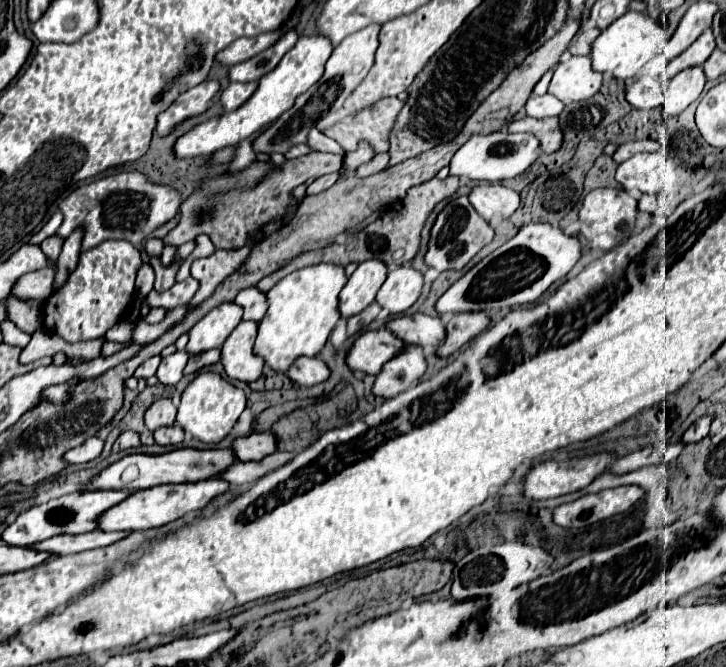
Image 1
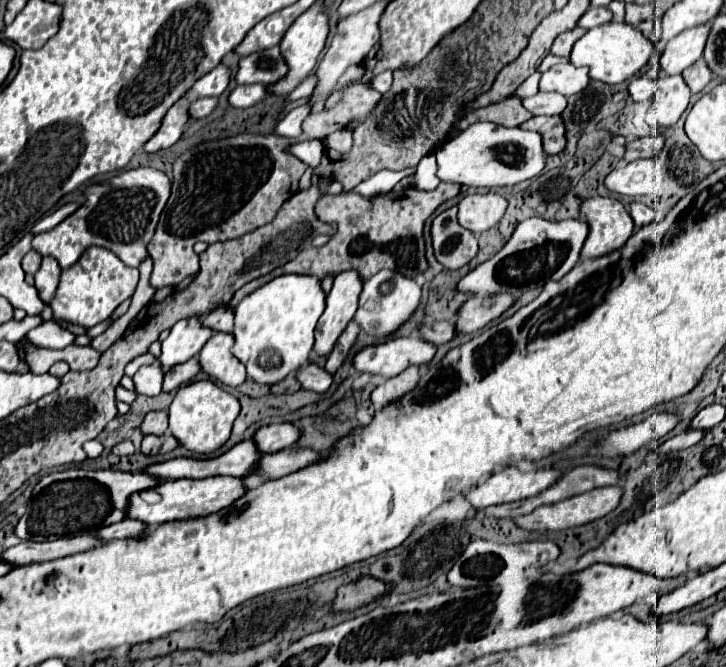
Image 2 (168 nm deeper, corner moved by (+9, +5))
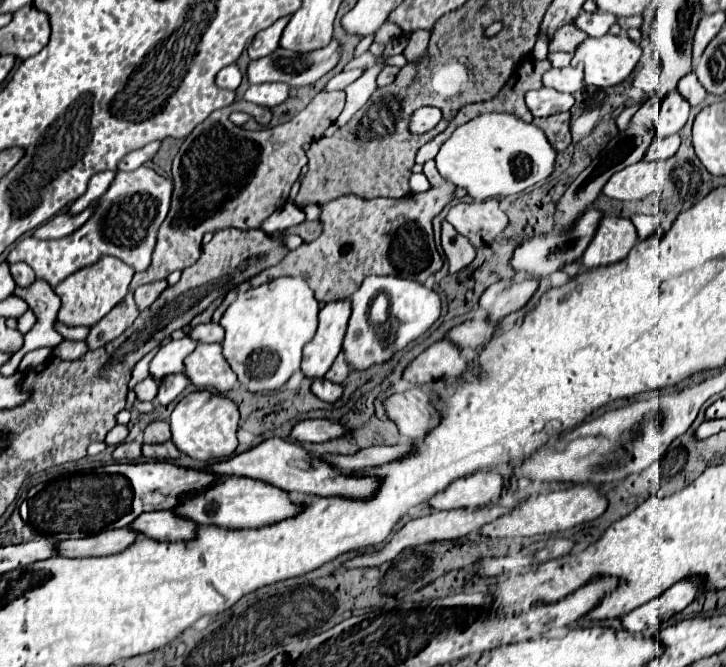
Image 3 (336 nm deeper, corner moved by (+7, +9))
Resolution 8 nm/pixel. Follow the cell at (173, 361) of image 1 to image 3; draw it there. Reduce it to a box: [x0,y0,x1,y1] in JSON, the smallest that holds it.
[136,377,158,401]

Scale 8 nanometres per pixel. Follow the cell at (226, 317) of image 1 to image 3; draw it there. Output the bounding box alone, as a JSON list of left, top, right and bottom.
[150,335,198,381]

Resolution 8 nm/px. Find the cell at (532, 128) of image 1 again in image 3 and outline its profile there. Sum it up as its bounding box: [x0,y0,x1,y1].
[532,113,572,151]

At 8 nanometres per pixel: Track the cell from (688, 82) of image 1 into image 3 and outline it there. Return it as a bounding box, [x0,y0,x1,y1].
[656,89,690,137]

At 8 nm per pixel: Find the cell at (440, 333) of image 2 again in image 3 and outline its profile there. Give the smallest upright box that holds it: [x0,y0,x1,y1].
[446,319,496,349]

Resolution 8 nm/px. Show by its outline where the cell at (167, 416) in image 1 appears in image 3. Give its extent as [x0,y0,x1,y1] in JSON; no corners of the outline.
[144,421,170,443]

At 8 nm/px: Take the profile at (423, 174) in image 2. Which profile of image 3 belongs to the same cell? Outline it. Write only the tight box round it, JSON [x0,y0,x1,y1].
[410,173,430,193]

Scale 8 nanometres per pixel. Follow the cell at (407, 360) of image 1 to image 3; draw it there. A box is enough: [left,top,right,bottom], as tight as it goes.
[384,385,438,441]

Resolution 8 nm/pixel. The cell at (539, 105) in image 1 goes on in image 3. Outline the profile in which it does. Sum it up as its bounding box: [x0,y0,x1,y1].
[526,87,574,117]

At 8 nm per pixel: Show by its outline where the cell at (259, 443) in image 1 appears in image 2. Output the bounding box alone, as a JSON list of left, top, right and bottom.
[254,423,300,453]

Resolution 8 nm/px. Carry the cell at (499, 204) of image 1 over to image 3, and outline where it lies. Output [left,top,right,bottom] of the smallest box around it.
[446,199,508,247]

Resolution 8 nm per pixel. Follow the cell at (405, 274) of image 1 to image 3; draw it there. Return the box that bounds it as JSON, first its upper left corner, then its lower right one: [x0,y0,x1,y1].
[342,275,440,369]

